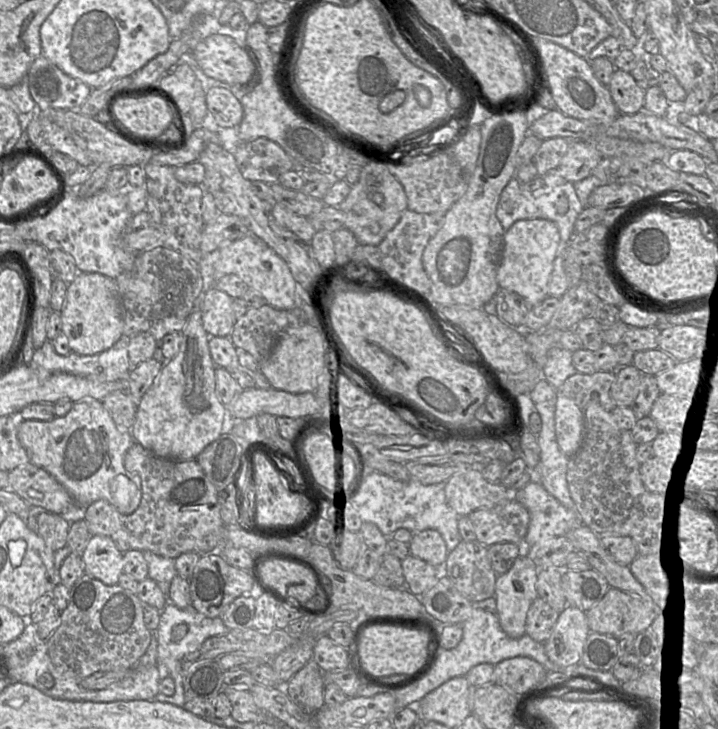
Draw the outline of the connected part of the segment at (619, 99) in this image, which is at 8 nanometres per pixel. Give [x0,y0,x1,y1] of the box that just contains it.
[607,69,646,114]

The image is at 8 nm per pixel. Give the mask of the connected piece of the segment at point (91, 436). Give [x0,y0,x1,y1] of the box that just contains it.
[17,398,142,515]

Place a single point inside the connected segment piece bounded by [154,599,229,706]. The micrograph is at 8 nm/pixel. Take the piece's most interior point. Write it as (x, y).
(180, 632)

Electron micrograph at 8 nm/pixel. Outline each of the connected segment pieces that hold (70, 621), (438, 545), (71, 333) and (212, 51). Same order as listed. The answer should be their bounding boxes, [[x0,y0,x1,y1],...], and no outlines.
[[45,574,152,679],[409,530,448,567],[60,273,123,355],[192,34,255,85]]

